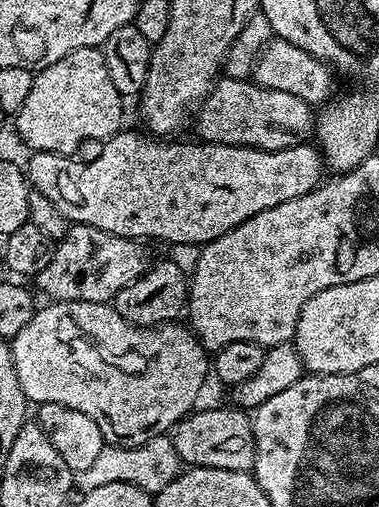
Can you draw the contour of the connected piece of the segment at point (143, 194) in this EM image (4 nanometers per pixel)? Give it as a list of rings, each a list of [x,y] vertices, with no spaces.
[[[122,129],[104,140],[100,144],[101,152],[86,163],[73,155],[33,151],[27,166],[30,188],[43,193],[70,224],[91,225],[138,241],[166,239],[169,243],[204,245],[223,237],[232,227],[243,225],[243,221],[255,217],[255,213],[263,213],[263,209],[275,209],[275,205],[283,205],[283,201],[295,201],[295,197],[311,193],[322,182],[321,171],[326,170],[320,150],[309,141],[287,149],[264,151],[204,141],[173,143],[177,141],[145,135]]]

